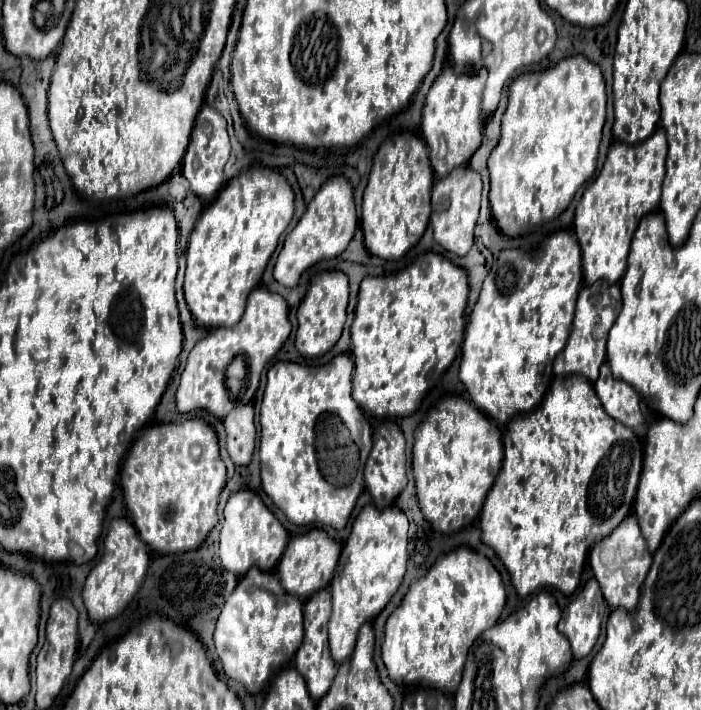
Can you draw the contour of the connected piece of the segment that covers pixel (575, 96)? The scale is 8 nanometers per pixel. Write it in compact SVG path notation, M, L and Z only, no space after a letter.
M576 54L576 56L568 56L564 60L560 60L556 66L546 68L542 72L524 72L520 74L508 88L508 106L504 110L502 116L502 130L500 130L500 140L498 146L494 148L494 152L488 158L488 170L490 170L490 208L494 214L494 220L498 224L498 228L506 234L506 236L518 236L522 232L526 232L530 226L548 222L552 218L556 218L562 210L566 210L566 206L570 204L572 196L576 194L576 190L592 178L594 170L596 170L596 160L598 160L598 146L600 146L600 136L602 136L602 126L606 120L606 82L602 76L602 70L598 64L590 62L586 56Z

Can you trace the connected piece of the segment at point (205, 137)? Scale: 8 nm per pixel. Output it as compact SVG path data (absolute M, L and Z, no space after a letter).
M208 104L202 106L202 110L196 116L196 124L190 136L190 144L188 150L184 154L182 160L182 174L186 176L186 180L190 182L192 192L204 200L204 202L212 202L216 198L216 194L222 190L226 178L224 178L224 166L228 162L230 156L230 138L226 132L226 120L220 112L216 112L214 108L210 108Z

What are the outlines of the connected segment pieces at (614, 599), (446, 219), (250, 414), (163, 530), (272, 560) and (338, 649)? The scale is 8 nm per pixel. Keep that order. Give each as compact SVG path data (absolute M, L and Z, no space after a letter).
M630 512L620 526L600 542L596 542L590 548L590 566L594 572L594 578L600 584L600 590L604 594L604 600L612 608L624 608L624 610L634 610L638 604L638 594L640 586L650 570L652 564L652 554L646 546L646 540L642 538L640 532L640 522L634 512Z
M460 166L452 170L446 178L438 180L432 188L432 216L430 224L434 228L434 240L448 248L450 252L464 256L474 246L474 226L478 220L482 196L482 178L468 166Z
M236 404L222 420L228 436L228 454L234 464L248 464L256 446L256 426L252 404Z
M202 418L152 424L130 447L121 469L128 514L140 538L154 552L186 552L198 548L218 522L218 496L226 484L218 436Z
M238 490L230 496L224 508L224 526L220 532L220 560L228 572L242 576L248 572L250 566L272 570L278 564L280 554L284 552L286 542L288 532L256 492Z
M368 504L360 510L356 520L352 522L352 532L342 548L338 568L330 582L332 618L328 638L332 658L336 662L344 662L344 658L352 654L358 628L366 620L374 620L402 584L408 560L406 546L408 546L408 518L396 506L378 510L374 504Z

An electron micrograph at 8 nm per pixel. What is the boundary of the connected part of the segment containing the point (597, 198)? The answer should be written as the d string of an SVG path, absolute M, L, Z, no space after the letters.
M658 128L640 144L626 146L624 142L614 142L610 146L598 178L584 190L574 214L574 232L582 250L584 284L594 284L596 280L608 280L612 284L624 276L632 234L642 216L658 208L666 154L664 128Z

